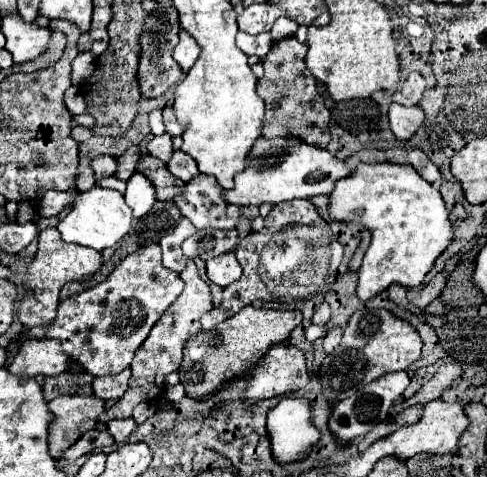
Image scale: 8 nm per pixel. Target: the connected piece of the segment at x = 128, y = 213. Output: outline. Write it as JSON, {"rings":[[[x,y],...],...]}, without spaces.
{"rings":[[[94,185],[92,189],[80,193],[74,199],[74,205],[66,215],[66,219],[58,223],[58,231],[62,233],[62,239],[66,243],[76,243],[102,251],[106,247],[114,247],[130,231],[130,223],[132,223],[132,209],[128,209],[128,205],[124,203],[122,193]]]}

